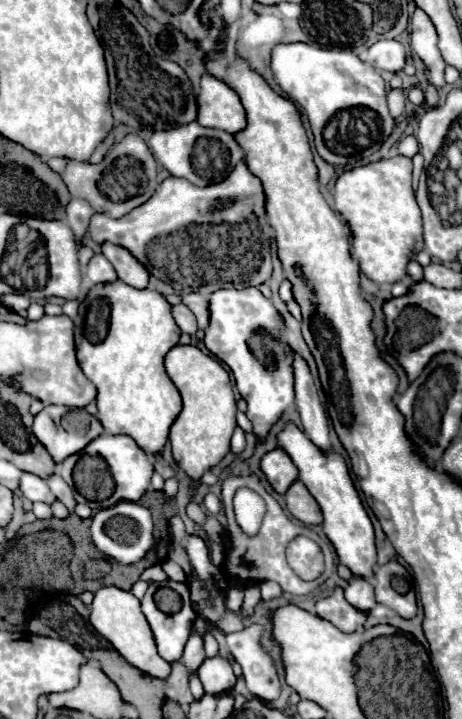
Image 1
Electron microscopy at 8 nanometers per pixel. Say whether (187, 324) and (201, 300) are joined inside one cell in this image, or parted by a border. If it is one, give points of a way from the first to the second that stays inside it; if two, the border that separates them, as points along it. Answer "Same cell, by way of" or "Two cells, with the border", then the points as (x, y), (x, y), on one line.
Two cells, with the border (183, 303), (184, 305), (187, 305), (190, 308), (190, 311), (192, 311), (192, 313), (194, 313), (194, 315), (196, 316), (199, 328)

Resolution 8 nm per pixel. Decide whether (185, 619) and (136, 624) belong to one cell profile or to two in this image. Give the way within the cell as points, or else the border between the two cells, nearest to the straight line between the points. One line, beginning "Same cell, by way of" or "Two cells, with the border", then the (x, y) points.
Two cells, with the border (141, 600), (141, 608), (152, 628), (153, 640), (156, 640), (157, 650), (166, 661), (173, 664)

